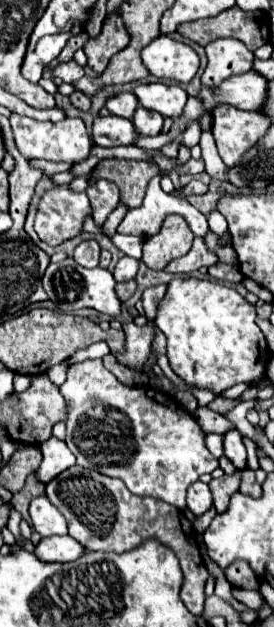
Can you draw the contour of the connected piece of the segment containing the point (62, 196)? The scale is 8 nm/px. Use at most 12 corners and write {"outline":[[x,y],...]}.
{"outline":[[52,186],[38,202],[34,230],[58,246],[83,231],[86,192]]}

